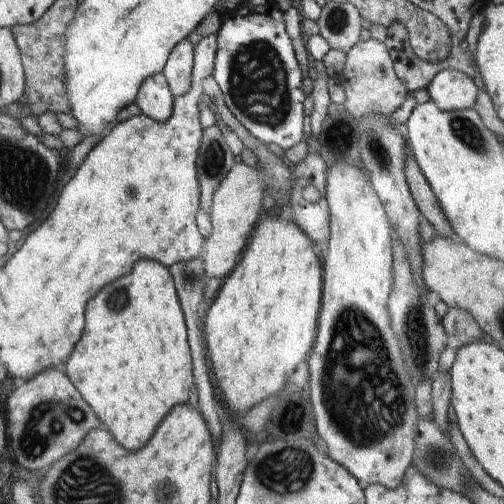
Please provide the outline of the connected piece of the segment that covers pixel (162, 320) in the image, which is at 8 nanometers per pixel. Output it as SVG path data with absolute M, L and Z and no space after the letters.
M139 260L130 273L112 281L98 292L96 298L91 298L85 308L85 327L83 328L80 340L76 343L73 351L70 353L68 360L65 362L65 375L70 382L78 389L82 398L92 407L96 416L103 422L103 427L110 432L126 450L140 450L152 438L160 421L174 408L176 405L187 404L190 389L193 388L193 366L192 358L190 358L191 350L188 348L187 326L185 316L183 315L181 304L175 289L172 275L168 270L168 266L161 265L153 260Z

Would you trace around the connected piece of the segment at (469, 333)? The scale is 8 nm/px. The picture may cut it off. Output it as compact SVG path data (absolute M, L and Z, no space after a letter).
M450 311L440 321L448 342L439 358L439 370L448 371L454 364L458 350L467 344L482 340L483 330L468 312Z

